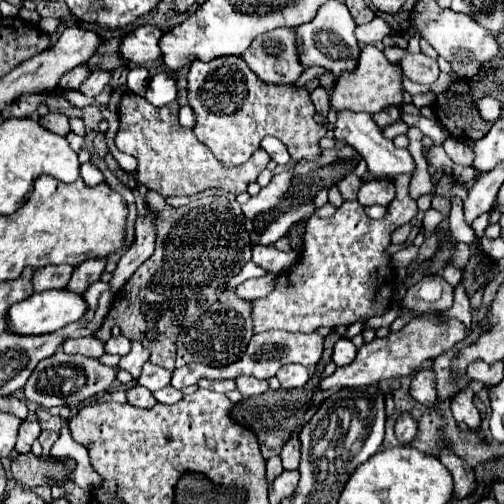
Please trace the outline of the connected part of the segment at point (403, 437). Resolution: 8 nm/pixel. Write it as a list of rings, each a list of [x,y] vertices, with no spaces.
[[[403,412],[397,422],[395,422],[395,434],[397,434],[397,440],[403,442],[403,444],[409,444],[415,434],[417,434],[417,422],[415,418],[409,414],[409,412]]]

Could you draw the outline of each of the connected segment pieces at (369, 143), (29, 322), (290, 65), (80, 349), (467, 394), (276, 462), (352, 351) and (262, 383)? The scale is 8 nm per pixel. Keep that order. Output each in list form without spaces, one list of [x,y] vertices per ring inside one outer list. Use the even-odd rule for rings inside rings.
[[[349,111],[339,112],[337,122],[335,122],[335,140],[341,140],[347,146],[351,146],[367,162],[367,168],[375,178],[389,180],[399,174],[413,174],[415,172],[415,160],[409,154],[409,150],[395,148],[395,144],[391,140],[387,140],[383,136],[383,130],[373,122],[371,114],[365,114],[365,118],[349,118]],[[343,115],[346,118],[343,118]]]
[[[67,288],[61,290],[45,290],[45,292],[35,292],[33,296],[25,298],[23,302],[17,302],[15,306],[9,308],[9,330],[17,334],[47,334],[55,332],[71,322],[77,322],[83,318],[87,312],[89,304],[81,294],[73,294]]]
[[[275,28],[257,36],[243,58],[265,84],[273,86],[293,84],[303,72],[291,28]]]
[[[89,336],[89,338],[75,338],[75,340],[65,340],[61,350],[65,354],[81,354],[87,358],[101,358],[105,354],[103,350],[103,342],[99,342],[97,338]]]
[[[465,388],[461,392],[457,392],[453,398],[451,398],[451,410],[453,410],[453,418],[461,424],[467,424],[471,430],[477,430],[479,424],[481,424],[481,418],[479,418],[479,410],[475,408],[473,404],[473,390],[471,388]]]
[[[273,456],[271,460],[267,460],[267,482],[271,484],[275,476],[279,476],[283,472],[283,466],[281,466],[281,458],[279,456]]]
[[[339,338],[335,342],[335,350],[333,350],[333,360],[337,366],[347,366],[355,360],[355,354],[357,354],[357,348],[355,344],[349,340],[349,338]]]
[[[239,376],[237,378],[237,390],[243,396],[255,396],[255,394],[263,394],[269,388],[267,380],[259,380],[253,376]]]

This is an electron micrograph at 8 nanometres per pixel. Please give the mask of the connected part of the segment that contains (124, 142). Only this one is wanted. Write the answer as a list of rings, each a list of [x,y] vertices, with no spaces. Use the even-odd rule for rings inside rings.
[[[125,92],[119,104],[119,120],[121,128],[115,136],[115,144],[121,152],[131,154],[139,162],[139,182],[163,196],[193,196],[207,188],[219,188],[225,192],[241,194],[247,192],[247,186],[257,180],[257,176],[265,170],[271,160],[263,148],[257,148],[249,162],[237,168],[223,168],[221,162],[213,156],[213,152],[203,146],[193,130],[187,130],[179,124],[179,104],[173,102],[169,106],[157,108],[151,106],[143,96],[133,92]]]

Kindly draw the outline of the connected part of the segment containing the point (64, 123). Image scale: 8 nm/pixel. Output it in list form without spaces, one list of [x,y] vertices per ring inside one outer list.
[[[49,112],[47,116],[39,118],[41,126],[45,126],[47,130],[59,134],[59,136],[67,136],[71,132],[71,126],[69,126],[69,118],[61,112]]]

